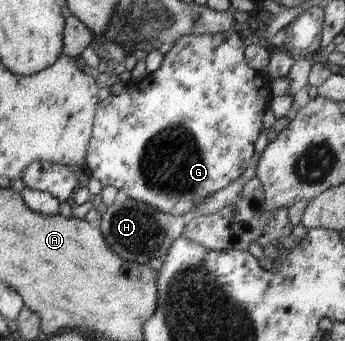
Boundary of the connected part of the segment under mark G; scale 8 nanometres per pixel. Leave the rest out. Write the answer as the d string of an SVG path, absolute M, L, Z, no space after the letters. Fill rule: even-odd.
M238 28L229 29L226 33L188 34L174 42L173 47L164 55L159 69L149 73L138 82L130 82L127 91L118 95L110 95L106 99L99 100L95 109L92 137L86 150L86 168L90 177L95 177L103 187L116 187L121 195L130 197L142 203L152 205L154 209L160 209L164 213L174 216L189 216L194 205L202 203L208 195L224 189L232 181L236 181L251 165L254 155L255 143L264 134L262 130L262 117L271 101L270 80L252 69L246 63L245 46L247 41L240 35Z

